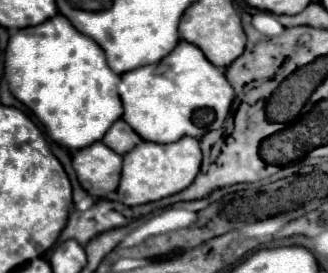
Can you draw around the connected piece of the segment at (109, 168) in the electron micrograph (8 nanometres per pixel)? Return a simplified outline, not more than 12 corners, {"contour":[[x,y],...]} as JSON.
{"contour":[[103,142],[73,154],[89,194],[105,198],[119,186],[121,156]]}

